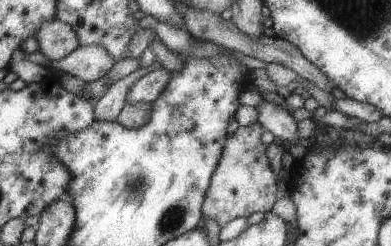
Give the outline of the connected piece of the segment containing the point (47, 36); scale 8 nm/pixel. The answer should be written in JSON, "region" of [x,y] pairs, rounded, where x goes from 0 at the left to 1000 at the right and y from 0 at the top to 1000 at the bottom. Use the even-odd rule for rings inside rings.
{"region":[[[153,77],[128,81],[92,130],[97,207],[123,228],[133,248],[164,244],[202,187],[194,122]]]}

